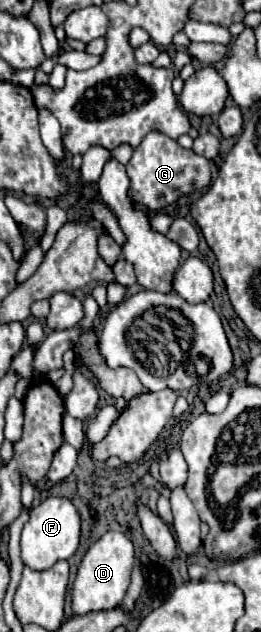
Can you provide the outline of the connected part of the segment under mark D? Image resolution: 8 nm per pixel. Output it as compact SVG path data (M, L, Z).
M105 532L81 558L81 564L77 568L77 576L73 582L71 592L71 608L75 616L83 616L87 612L95 610L113 610L123 600L135 562L135 552L131 540L123 532Z

